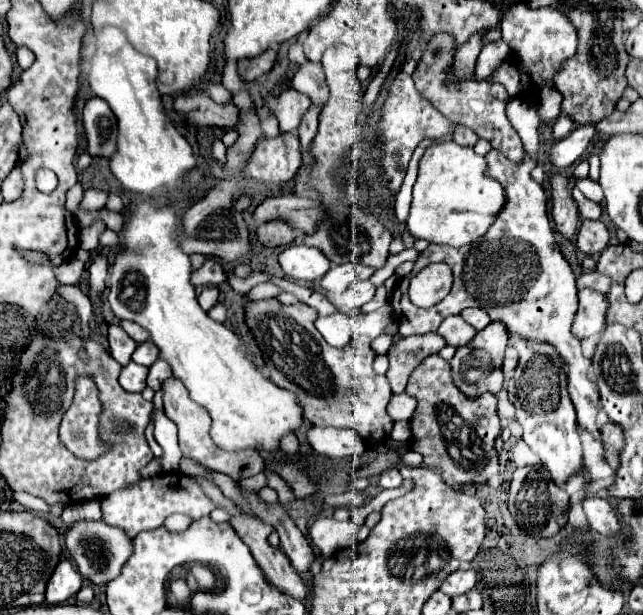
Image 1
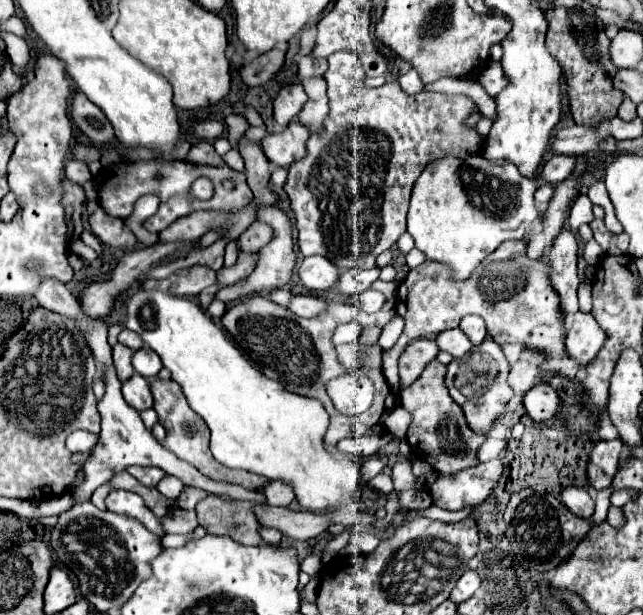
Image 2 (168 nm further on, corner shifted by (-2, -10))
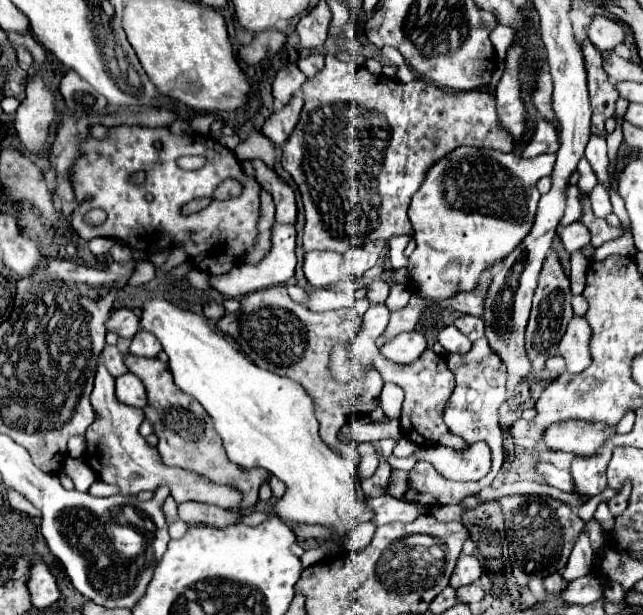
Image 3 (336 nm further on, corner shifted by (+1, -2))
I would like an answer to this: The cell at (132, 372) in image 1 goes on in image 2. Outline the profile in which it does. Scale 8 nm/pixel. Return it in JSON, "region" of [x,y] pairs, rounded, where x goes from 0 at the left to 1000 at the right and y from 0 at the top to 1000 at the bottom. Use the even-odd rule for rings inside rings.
{"region":[[[208,605],[205,615],[199,615],[199,618],[190,624],[190,641],[193,641],[193,650],[196,650],[205,663],[212,663],[215,670],[236,660],[233,621],[230,621],[224,611],[218,611],[215,605]]]}

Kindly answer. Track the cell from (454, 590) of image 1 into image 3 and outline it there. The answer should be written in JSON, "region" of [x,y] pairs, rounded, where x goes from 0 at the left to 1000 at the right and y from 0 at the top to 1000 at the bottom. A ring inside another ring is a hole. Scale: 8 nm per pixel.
{"region":[[[714,901],[711,920],[701,933],[701,953],[717,956],[717,953],[726,953],[726,950],[736,950],[736,946],[745,943],[748,933],[751,933],[751,920],[739,904]]]}

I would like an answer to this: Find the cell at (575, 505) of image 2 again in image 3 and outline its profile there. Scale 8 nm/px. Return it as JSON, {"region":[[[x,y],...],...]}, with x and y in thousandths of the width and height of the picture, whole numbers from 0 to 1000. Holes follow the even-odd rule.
{"region":[[[838,751],[835,754],[835,767],[848,777],[848,784],[860,793],[869,793],[876,800],[891,800],[891,784],[888,784],[888,771],[882,764],[869,764],[854,751]]]}

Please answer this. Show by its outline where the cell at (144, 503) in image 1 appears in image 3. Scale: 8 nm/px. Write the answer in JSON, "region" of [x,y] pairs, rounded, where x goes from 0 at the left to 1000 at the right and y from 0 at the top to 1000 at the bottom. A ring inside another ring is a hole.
{"region":[[[145,784],[142,790],[138,790],[138,797],[135,797],[142,807],[179,807],[185,797],[179,797],[179,790],[173,790],[173,787],[163,787],[163,784]]]}

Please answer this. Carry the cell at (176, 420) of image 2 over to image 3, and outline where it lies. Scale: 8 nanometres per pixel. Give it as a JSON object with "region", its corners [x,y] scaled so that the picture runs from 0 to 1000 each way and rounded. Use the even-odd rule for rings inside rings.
{"region":[[[194,572],[194,595],[201,598],[204,608],[210,608],[226,624],[229,660],[222,663],[222,670],[226,670],[226,680],[235,686],[238,702],[247,712],[244,732],[253,754],[297,764],[309,774],[319,774],[328,784],[369,793],[378,807],[378,816],[375,816],[375,826],[362,833],[378,833],[378,829],[393,826],[403,816],[403,790],[418,777],[418,767],[409,761],[378,764],[359,748],[353,748],[347,719],[331,696],[328,676],[316,667],[316,660],[303,647],[297,647],[294,641],[285,641],[272,628],[260,589],[250,589],[247,582],[222,582],[222,579]]]}

